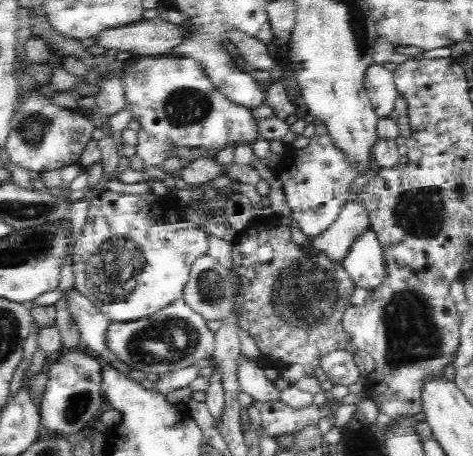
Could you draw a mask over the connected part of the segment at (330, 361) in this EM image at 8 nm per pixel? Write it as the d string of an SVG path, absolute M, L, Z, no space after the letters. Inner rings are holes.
M335 350L323 356L320 369L333 385L355 384L363 375L360 374L354 356L346 350Z

